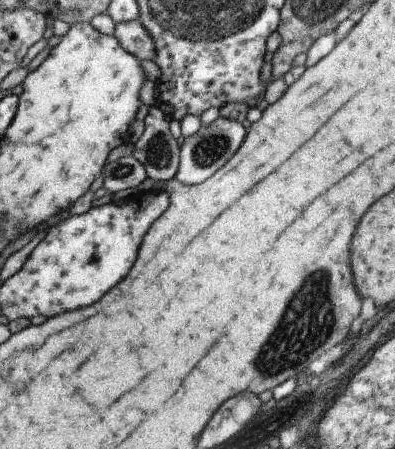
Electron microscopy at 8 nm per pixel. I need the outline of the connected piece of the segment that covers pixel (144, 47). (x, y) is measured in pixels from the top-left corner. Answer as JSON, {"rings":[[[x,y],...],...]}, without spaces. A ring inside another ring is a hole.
{"rings":[[[137,18],[128,22],[114,24],[112,36],[123,51],[133,55],[139,61],[153,57],[153,42]]]}

